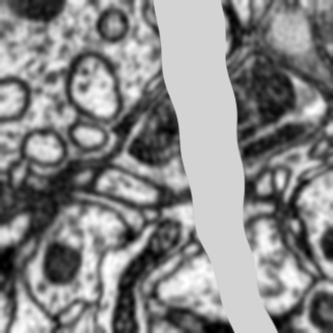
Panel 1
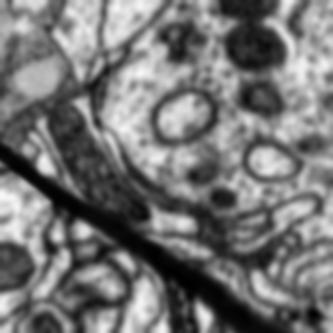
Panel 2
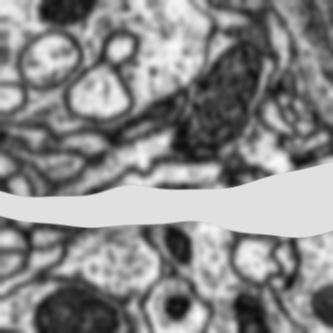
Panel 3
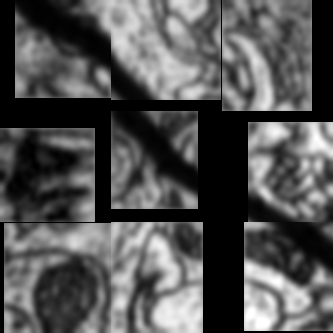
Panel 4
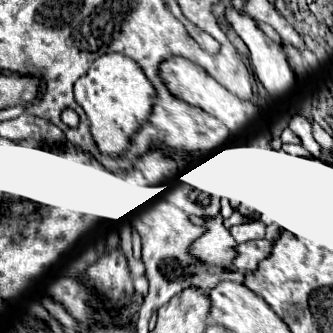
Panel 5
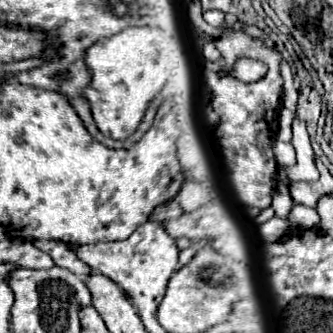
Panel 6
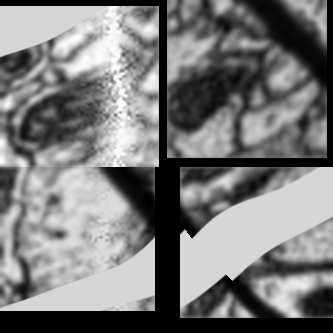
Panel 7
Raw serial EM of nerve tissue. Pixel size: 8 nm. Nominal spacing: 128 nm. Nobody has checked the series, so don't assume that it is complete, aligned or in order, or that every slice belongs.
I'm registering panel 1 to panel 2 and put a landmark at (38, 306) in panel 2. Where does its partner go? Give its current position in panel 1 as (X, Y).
(319, 295)

